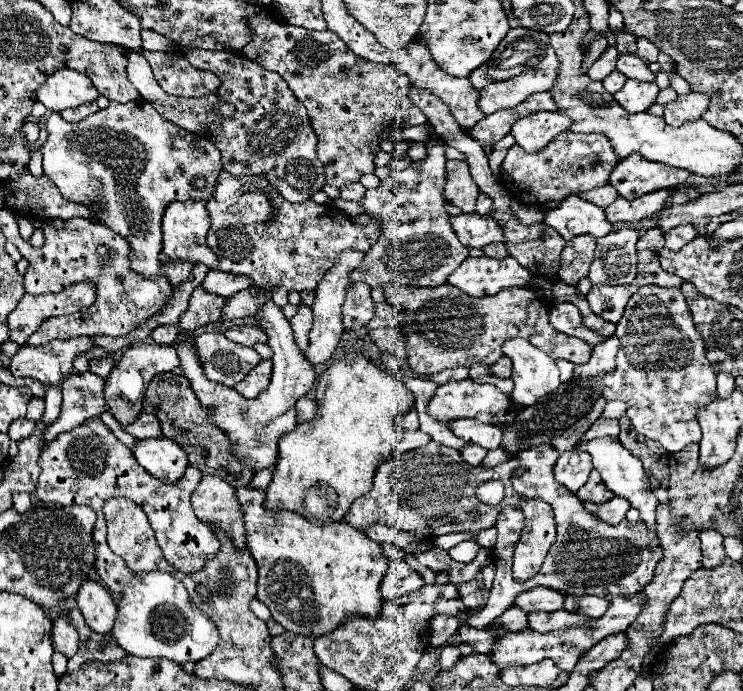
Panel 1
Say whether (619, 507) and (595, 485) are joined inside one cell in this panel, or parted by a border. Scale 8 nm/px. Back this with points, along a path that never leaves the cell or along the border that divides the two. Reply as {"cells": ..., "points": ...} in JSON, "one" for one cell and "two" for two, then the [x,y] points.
{"cells":"two","points":[[583,503],[609,502],[615,495]]}

